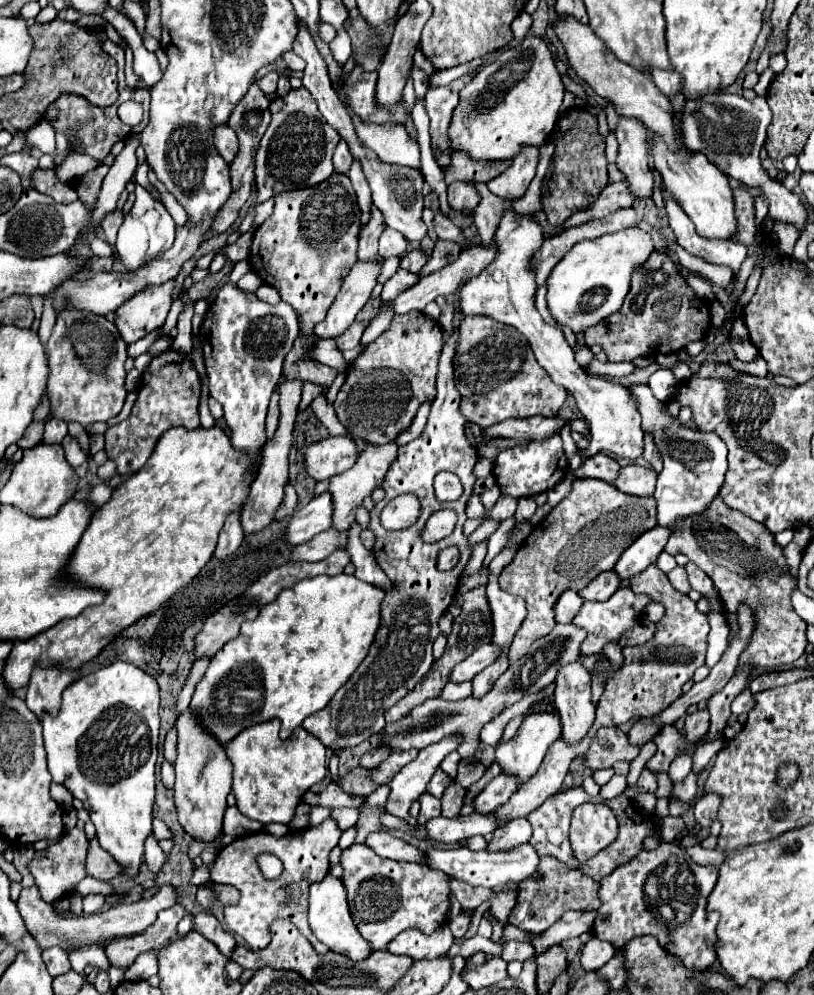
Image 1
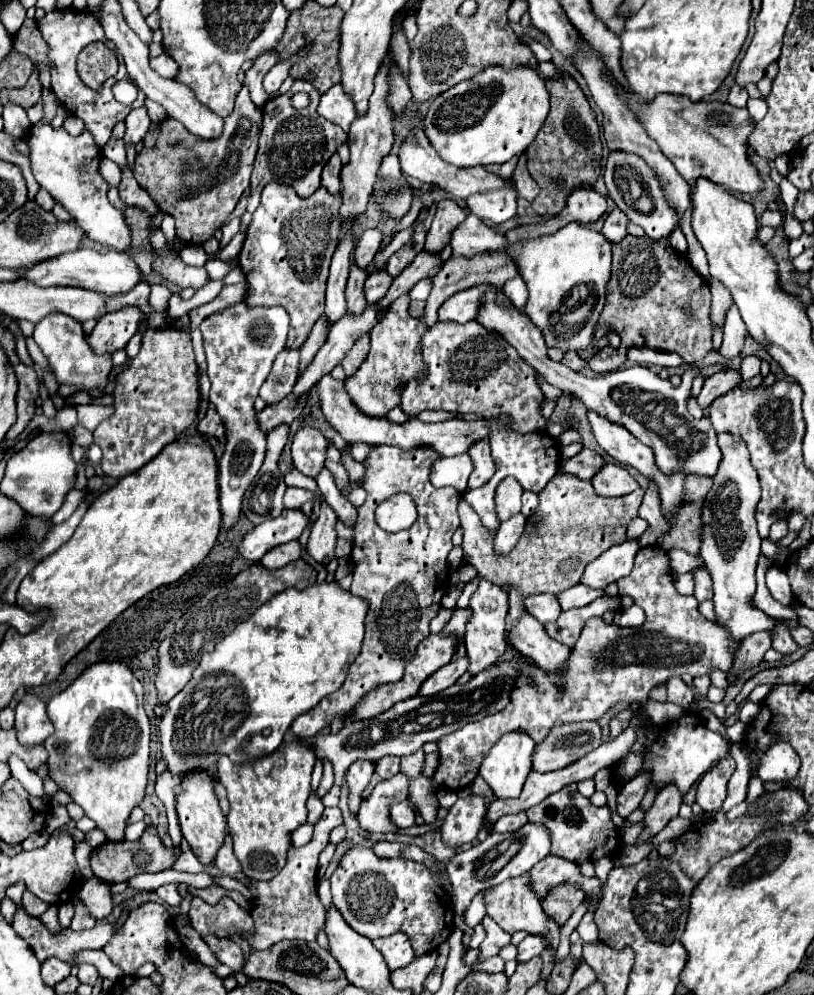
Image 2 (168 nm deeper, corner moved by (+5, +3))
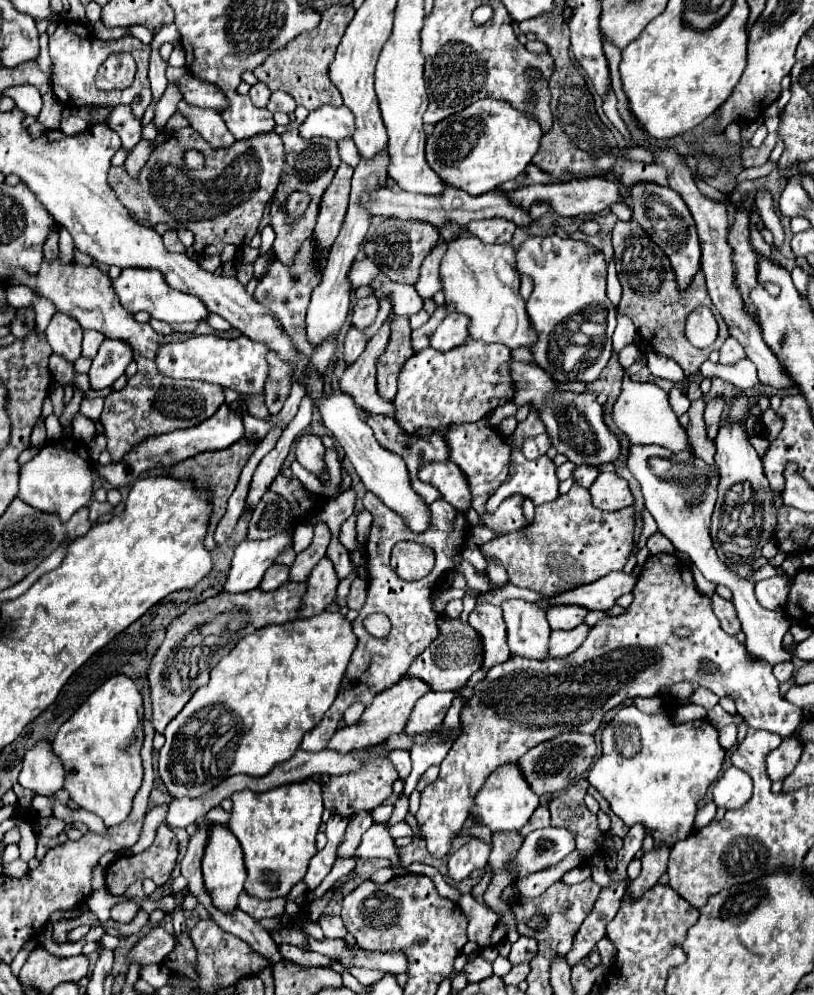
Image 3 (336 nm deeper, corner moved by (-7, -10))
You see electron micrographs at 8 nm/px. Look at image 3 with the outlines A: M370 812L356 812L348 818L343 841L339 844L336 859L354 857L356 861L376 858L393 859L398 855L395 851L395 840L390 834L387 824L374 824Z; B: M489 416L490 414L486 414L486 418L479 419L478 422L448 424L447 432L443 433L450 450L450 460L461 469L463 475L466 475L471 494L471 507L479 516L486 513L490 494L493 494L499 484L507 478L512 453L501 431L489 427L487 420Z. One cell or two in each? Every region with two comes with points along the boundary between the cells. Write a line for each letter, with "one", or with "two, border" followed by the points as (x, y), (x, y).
A: two, border (375, 824), (361, 836), (354, 851), (354, 856)
B: one

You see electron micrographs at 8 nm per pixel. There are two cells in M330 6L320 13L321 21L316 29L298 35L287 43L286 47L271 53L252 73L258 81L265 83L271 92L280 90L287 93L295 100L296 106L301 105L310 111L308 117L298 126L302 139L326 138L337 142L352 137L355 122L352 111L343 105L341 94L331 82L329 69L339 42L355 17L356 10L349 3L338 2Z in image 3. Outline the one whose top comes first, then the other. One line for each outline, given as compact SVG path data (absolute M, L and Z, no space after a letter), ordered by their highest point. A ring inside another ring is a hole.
M338 2L330 6L320 13L321 21L316 29L298 35L287 43L286 47L281 47L271 53L261 65L252 71L258 81L265 83L271 92L280 90L291 95L296 106L301 105L307 111L313 111L321 106L339 107L343 105L343 98L329 77L329 69L335 58L339 42L347 26L355 17L356 10L349 3Z
M345 105L321 106L310 111L298 131L302 139L326 138L336 142L350 139L355 132L354 116Z

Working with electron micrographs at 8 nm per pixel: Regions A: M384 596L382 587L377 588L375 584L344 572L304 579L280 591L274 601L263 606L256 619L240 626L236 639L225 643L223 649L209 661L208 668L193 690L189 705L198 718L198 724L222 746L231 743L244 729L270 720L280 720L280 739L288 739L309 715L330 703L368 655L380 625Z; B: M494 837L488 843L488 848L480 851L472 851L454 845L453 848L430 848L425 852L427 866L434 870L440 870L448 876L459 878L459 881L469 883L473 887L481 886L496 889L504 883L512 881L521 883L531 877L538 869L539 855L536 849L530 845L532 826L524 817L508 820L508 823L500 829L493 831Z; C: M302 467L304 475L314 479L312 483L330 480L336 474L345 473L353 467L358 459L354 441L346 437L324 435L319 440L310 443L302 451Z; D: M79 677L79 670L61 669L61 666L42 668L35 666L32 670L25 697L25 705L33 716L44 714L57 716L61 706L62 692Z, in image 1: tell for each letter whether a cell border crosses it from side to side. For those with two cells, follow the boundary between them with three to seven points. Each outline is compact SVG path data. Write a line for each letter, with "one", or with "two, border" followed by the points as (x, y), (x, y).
A: one
B: two, border (529, 842), (518, 844), (509, 849), (487, 849)
C: one
D: one

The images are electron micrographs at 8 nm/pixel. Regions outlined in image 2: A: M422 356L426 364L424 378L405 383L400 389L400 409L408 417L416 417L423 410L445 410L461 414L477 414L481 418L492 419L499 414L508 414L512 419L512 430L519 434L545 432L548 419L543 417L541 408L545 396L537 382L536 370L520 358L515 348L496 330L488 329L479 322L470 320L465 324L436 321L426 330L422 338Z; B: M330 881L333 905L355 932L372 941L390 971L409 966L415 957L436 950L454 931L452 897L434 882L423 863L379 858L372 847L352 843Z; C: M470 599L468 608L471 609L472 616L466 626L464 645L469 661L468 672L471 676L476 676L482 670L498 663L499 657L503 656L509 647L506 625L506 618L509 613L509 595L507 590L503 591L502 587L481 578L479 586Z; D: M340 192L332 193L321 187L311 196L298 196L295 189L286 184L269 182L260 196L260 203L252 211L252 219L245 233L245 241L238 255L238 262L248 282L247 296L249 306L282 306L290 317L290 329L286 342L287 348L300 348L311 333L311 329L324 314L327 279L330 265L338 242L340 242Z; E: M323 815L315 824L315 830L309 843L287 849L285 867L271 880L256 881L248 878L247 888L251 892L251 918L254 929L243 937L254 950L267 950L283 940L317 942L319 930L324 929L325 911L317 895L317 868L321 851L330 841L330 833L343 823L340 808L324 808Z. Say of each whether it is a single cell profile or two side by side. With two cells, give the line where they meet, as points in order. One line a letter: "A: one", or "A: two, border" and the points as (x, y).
A: one
B: two, border (372, 941), (397, 931), (403, 932), (409, 938), (416, 956)
C: one
D: one
E: one

